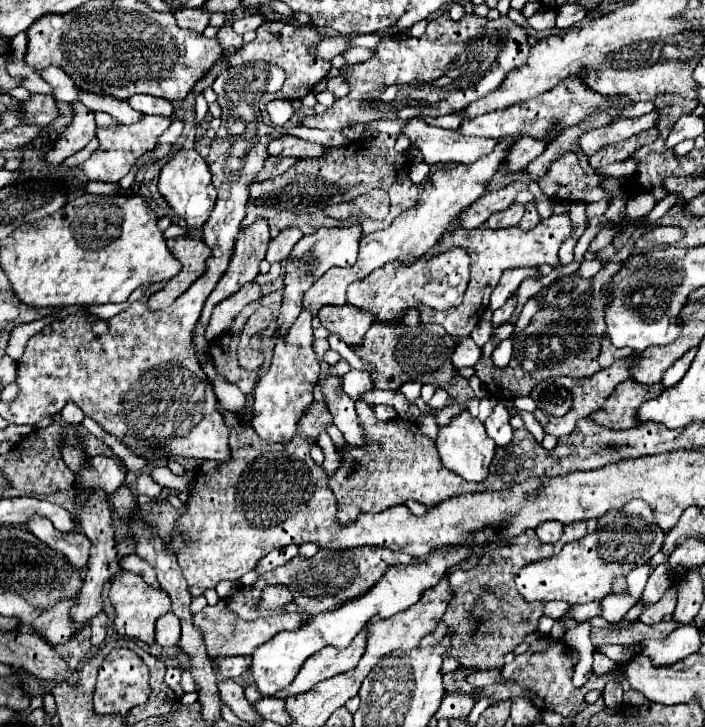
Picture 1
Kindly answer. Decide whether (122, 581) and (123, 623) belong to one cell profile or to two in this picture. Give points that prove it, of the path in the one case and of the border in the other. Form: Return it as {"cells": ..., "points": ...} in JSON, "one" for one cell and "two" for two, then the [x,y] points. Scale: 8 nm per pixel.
{"cells":"one","points":[[124,603]]}

